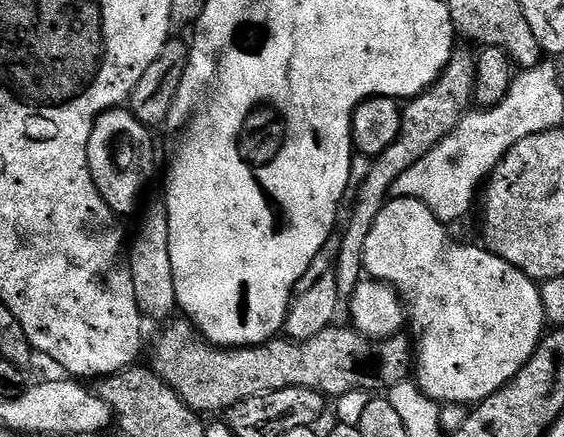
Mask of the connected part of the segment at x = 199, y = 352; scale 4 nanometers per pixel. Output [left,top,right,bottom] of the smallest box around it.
[152,317,415,413]

